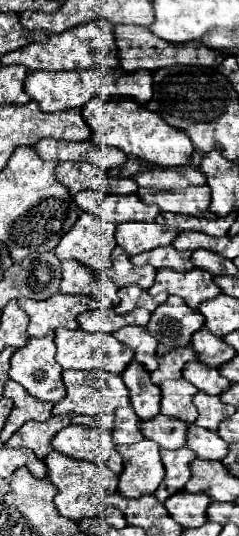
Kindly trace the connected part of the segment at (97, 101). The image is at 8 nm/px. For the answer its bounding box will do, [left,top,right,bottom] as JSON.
[82,96,194,166]

